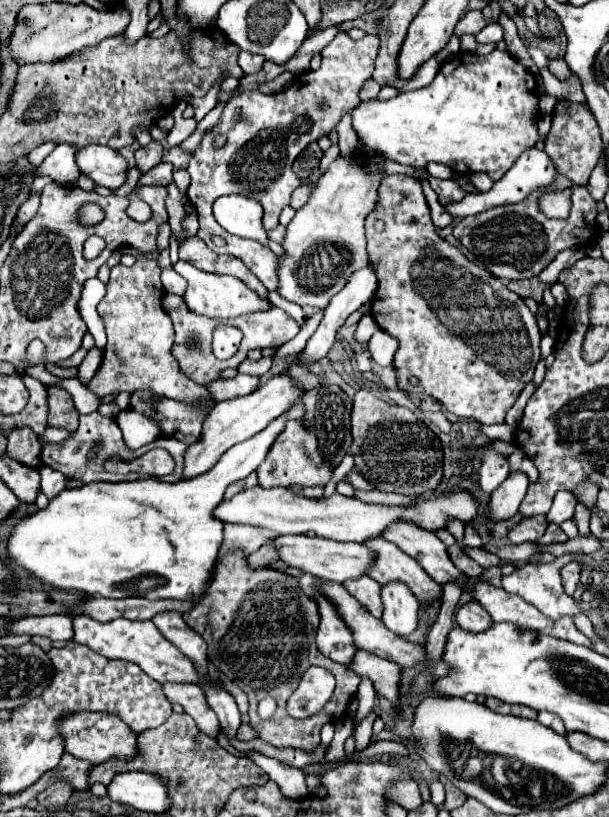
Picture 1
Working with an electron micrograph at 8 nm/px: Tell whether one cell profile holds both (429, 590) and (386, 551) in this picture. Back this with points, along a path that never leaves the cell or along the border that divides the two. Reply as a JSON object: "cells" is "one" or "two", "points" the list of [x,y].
{"cells":"one","points":[[418,579]]}

